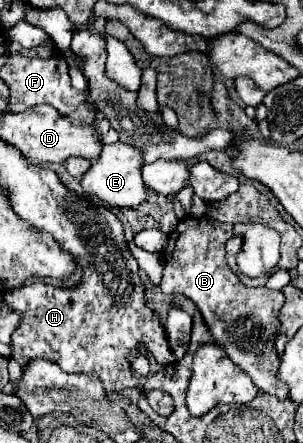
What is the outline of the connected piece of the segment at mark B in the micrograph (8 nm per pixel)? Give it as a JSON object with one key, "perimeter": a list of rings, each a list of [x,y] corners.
{"perimeter":[[[185,218],[169,234],[169,244],[163,254],[163,294],[183,294],[195,302],[203,320],[227,356],[267,394],[287,398],[287,386],[277,380],[279,356],[275,352],[279,310],[285,304],[283,292],[255,290],[239,282],[225,262],[225,242],[235,236],[235,226],[221,224],[209,218]]]}

